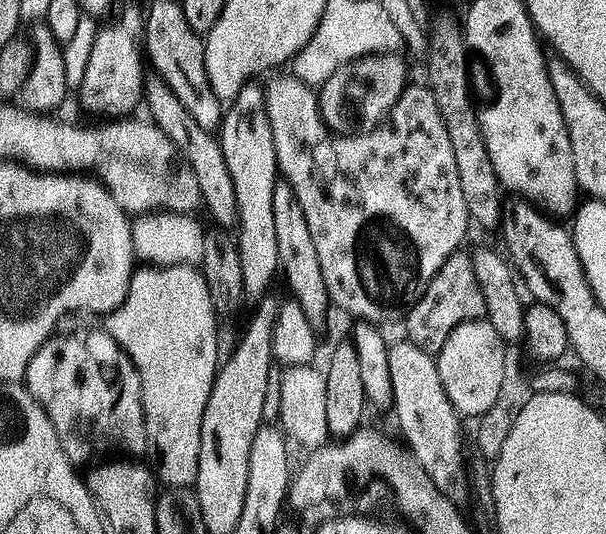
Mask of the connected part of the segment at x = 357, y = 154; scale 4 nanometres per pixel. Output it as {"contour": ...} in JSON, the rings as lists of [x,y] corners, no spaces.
{"contour":[[[293,74],[282,76],[274,80],[266,88],[266,109],[268,122],[272,122],[272,138],[276,142],[276,158],[281,179],[292,186],[300,206],[304,209],[304,218],[308,218],[308,230],[312,230],[312,242],[316,242],[316,250],[320,254],[320,270],[324,270],[324,282],[328,286],[330,303],[335,309],[347,312],[350,316],[358,316],[359,321],[369,322],[375,326],[390,324],[393,320],[405,321],[406,316],[424,298],[432,278],[440,274],[440,266],[448,262],[457,252],[463,251],[462,243],[472,229],[472,219],[468,205],[464,202],[463,187],[460,184],[460,173],[457,169],[455,151],[452,150],[452,139],[448,129],[440,116],[440,109],[436,104],[431,89],[407,87],[405,94],[396,102],[385,124],[373,128],[362,136],[335,136],[322,123],[322,111],[318,109],[318,92],[300,82]]]}

